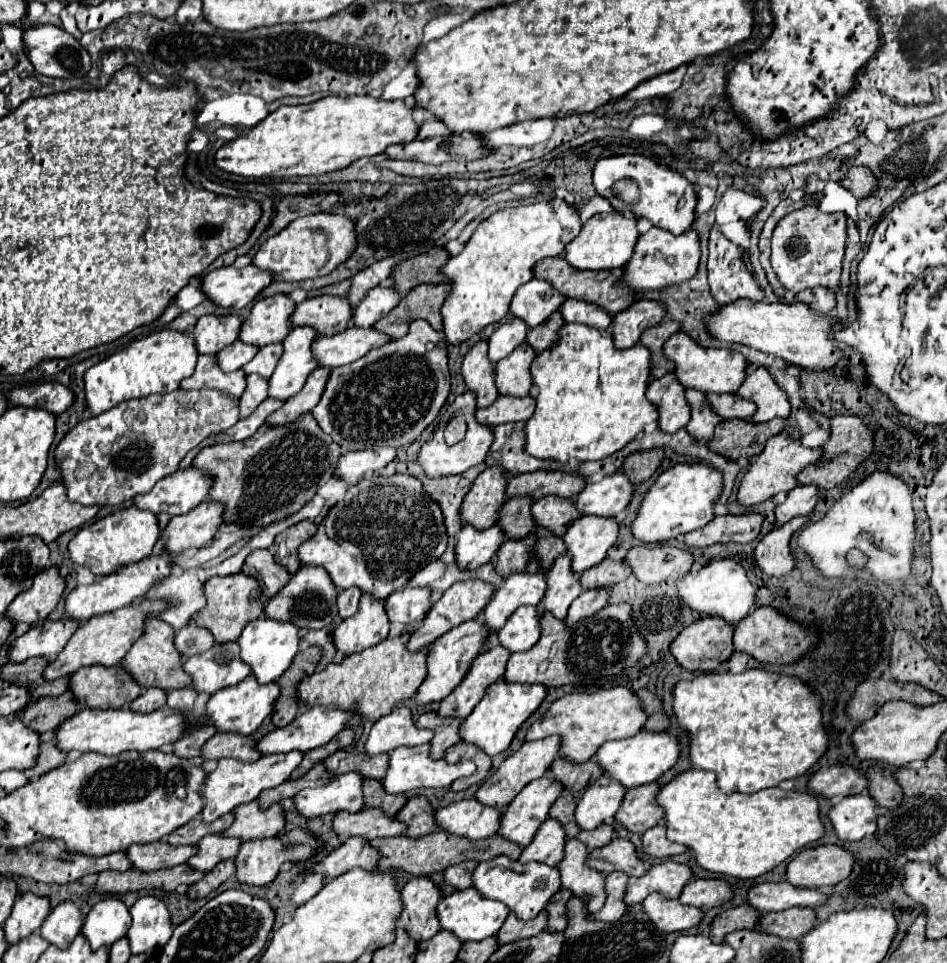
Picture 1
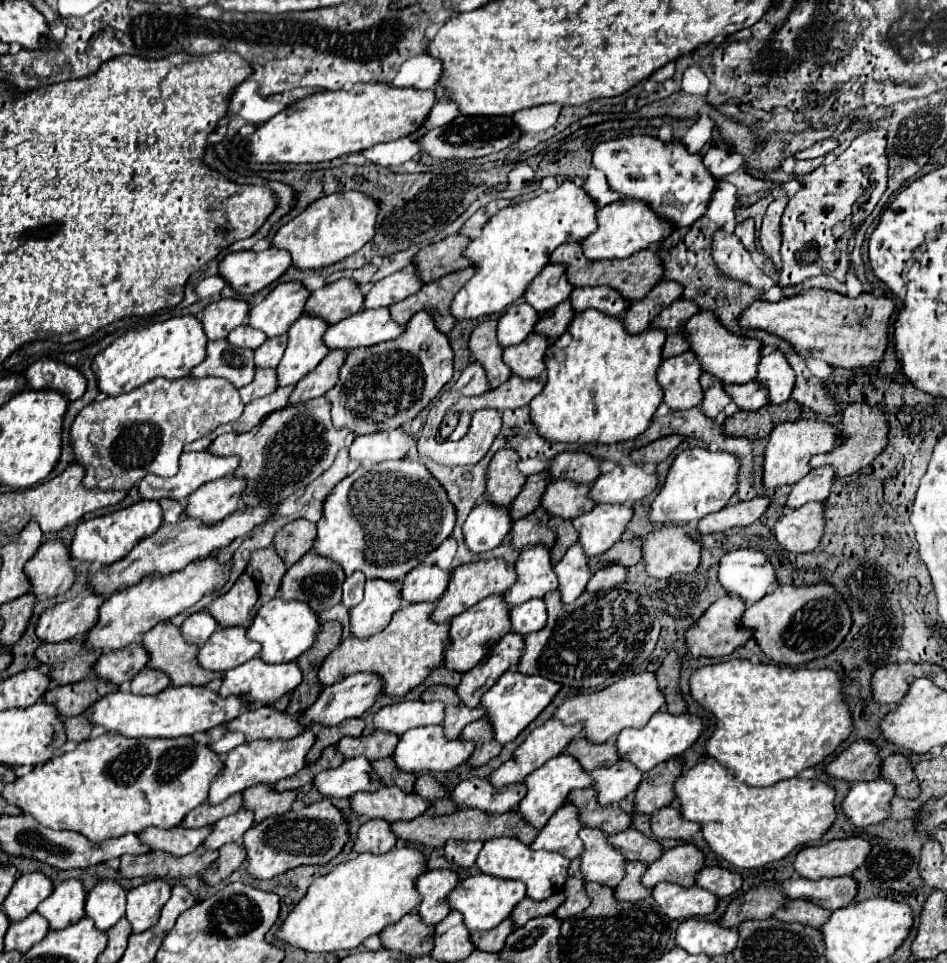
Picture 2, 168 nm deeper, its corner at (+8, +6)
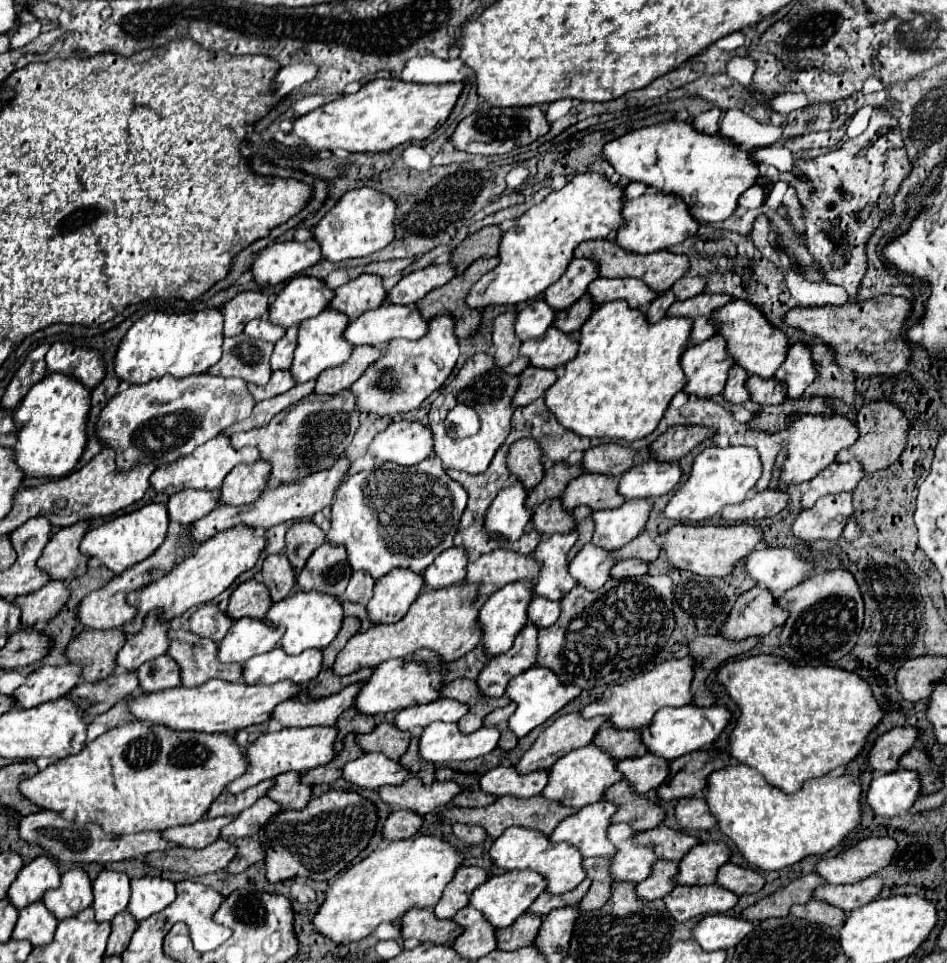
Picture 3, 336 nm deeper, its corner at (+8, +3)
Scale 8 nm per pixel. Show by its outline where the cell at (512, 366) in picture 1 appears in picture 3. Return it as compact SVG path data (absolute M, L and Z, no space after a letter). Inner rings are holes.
M550 328L542 338L526 340L522 344L522 354L530 358L532 366L538 368L558 368L572 360L578 352L578 340L570 334L560 332L558 328Z

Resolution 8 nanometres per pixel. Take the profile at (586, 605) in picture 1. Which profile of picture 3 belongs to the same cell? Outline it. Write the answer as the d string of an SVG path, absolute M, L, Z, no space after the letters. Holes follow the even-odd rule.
M630 558L630 560L620 560L612 568L612 578L624 578L624 576L644 576L648 574L648 562Z

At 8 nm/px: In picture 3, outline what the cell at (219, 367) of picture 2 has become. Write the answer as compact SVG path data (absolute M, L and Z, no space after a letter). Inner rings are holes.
M246 334L224 338L224 356L208 372L214 376L236 376L246 382L266 384L272 376L270 356L274 344L264 340L250 340ZM244 342L244 354L242 354Z

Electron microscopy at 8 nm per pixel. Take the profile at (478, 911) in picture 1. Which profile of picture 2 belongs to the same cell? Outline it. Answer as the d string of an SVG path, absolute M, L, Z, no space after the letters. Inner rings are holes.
M472 875L462 879L456 889L452 889L448 893L448 905L452 911L462 913L464 917L464 925L470 931L484 931L484 929L492 929L496 927L500 921L504 921L510 911L514 909L514 905L518 901L522 901L526 895L526 887L520 881L506 881L506 879L496 879L496 877L488 877L488 875Z

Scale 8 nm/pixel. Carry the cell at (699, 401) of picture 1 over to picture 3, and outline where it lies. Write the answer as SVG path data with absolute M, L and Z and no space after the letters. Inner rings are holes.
M734 366L728 374L728 382L724 386L724 398L732 404L742 404L750 398L750 392L746 392L746 380L748 380L748 374L742 366Z

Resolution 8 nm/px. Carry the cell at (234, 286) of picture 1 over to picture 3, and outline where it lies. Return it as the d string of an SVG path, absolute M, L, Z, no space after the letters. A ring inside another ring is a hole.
M314 238L306 242L280 242L260 252L258 260L252 266L252 274L258 286L276 286L298 276L320 260L322 252Z

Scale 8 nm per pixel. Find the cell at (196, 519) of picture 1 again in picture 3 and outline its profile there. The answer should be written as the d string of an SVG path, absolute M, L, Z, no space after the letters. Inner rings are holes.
M256 460L254 464L238 464L220 488L220 504L244 506L254 502L266 488L266 476L270 476L270 462Z

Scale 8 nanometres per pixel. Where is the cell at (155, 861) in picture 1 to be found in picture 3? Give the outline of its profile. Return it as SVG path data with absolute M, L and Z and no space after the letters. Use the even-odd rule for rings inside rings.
M222 816L222 818L202 818L188 826L174 826L162 832L162 836L170 842L176 842L186 848L206 848L214 840L220 838L220 830L230 824L234 816Z

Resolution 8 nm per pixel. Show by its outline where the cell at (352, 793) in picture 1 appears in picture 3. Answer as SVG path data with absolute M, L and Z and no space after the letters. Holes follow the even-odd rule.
M362 754L360 758L352 760L344 768L344 780L352 782L356 788L376 790L384 784L402 784L408 780L410 770L402 768L398 760L392 760L384 754Z

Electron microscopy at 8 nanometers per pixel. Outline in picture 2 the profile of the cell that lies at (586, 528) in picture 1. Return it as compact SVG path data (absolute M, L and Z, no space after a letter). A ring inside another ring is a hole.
M596 505L592 511L572 519L572 525L578 531L578 543L584 553L588 557L596 557L620 539L630 517L630 505Z

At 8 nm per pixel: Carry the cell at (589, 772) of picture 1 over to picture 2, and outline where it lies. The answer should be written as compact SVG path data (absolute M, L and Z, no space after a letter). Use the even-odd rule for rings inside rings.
M584 735L574 737L574 741L570 741L570 745L566 747L564 753L576 757L576 761L580 761L580 765L584 767L586 773L592 773L596 767L610 767L612 759L614 759L614 763L620 761L620 755L612 743L592 745L584 739Z

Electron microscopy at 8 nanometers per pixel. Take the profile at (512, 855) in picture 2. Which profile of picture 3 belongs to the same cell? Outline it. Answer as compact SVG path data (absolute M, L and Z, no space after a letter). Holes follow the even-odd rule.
M510 826L504 830L502 836L498 836L490 848L490 856L496 866L506 868L506 870L522 870L522 868L532 868L538 870L540 874L546 876L548 880L548 892L554 894L564 894L574 890L584 878L586 872L582 868L582 854L578 848L574 848L570 842L552 842L548 836L534 828L522 828L522 826Z

